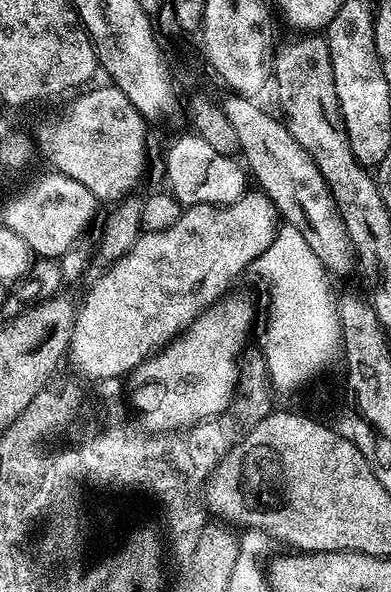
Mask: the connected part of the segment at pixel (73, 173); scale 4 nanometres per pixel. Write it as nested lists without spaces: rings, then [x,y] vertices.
[[[106,83],[104,87],[87,91],[81,92],[82,95],[60,117],[41,125],[38,131],[38,147],[52,163],[53,170],[84,183],[100,201],[106,201],[109,197],[110,185],[114,185],[117,196],[127,196],[139,183],[146,167],[146,121],[115,84]]]

